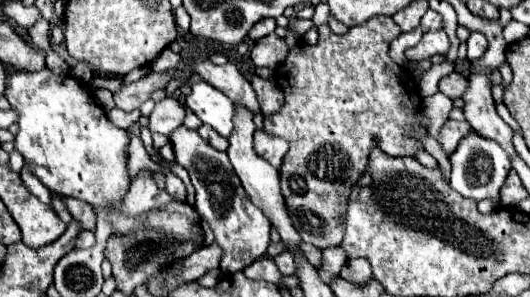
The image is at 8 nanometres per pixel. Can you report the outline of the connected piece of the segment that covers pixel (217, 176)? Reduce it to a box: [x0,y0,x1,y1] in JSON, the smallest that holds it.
[170,126,270,274]

